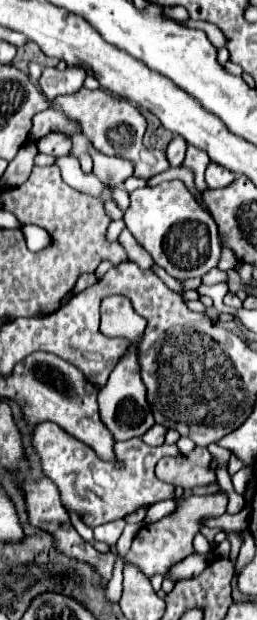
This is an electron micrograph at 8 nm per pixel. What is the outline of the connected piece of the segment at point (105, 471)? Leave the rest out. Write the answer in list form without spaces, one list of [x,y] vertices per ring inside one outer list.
[[[41,422],[35,428],[33,444],[41,456],[43,472],[61,492],[63,506],[73,508],[91,528],[119,520],[139,506],[151,506],[159,500],[167,500],[173,496],[173,486],[161,482],[155,476],[155,464],[165,456],[177,456],[177,446],[163,444],[151,448],[140,437],[116,442],[115,455],[124,463],[123,470],[117,472],[111,462],[103,462],[87,444],[79,442],[53,422]]]

